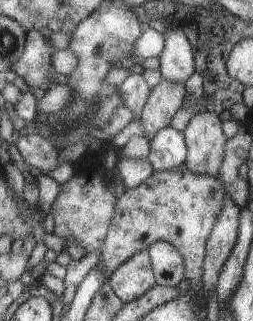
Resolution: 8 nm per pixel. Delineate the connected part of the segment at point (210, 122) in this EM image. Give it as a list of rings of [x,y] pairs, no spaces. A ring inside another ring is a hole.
[[[214,109],[200,111],[183,131],[188,153],[185,161],[190,173],[219,177],[224,161],[224,144],[229,139],[222,131],[222,120]]]

